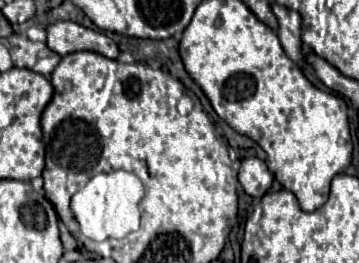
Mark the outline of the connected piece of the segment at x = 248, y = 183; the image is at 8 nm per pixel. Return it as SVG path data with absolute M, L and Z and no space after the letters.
M245 158L239 170L239 182L245 192L253 198L261 198L273 182L273 174L267 170L265 162L259 158Z

